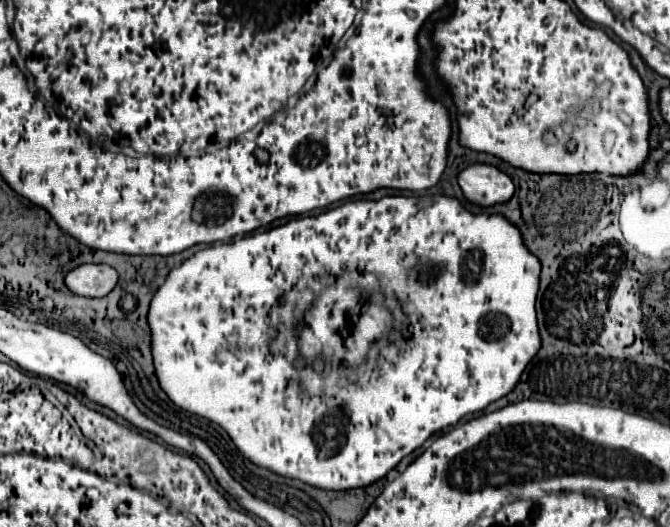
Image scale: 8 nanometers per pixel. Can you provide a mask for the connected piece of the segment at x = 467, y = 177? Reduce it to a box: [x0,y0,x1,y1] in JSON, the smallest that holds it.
[458,163,514,207]

